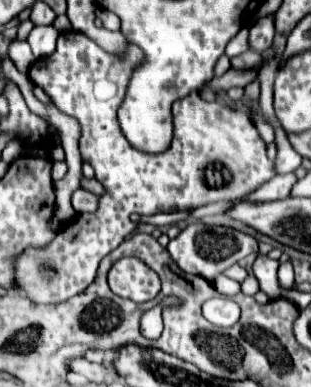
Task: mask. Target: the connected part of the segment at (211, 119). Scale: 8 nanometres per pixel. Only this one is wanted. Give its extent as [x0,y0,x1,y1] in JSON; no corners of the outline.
[16,30,276,304]

